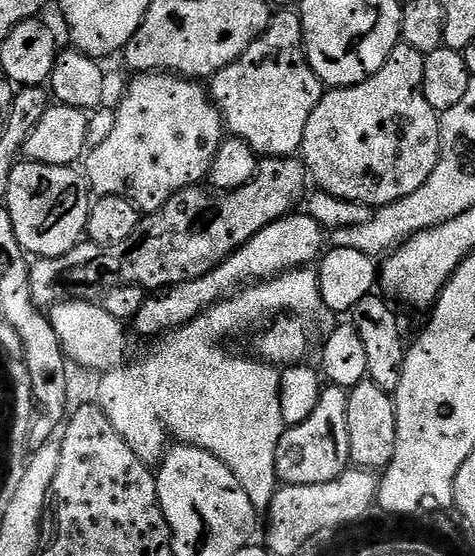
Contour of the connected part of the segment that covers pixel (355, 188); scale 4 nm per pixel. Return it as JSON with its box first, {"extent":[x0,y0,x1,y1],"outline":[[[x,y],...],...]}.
{"extent":[300,44,442,206],"outline":[[[399,44],[384,60],[384,68],[355,86],[339,86],[323,93],[316,112],[304,128],[300,151],[301,161],[311,183],[326,194],[342,202],[359,202],[362,206],[387,206],[404,196],[412,196],[436,168],[442,156],[440,144],[439,111],[424,100],[424,55],[416,48]]]}

